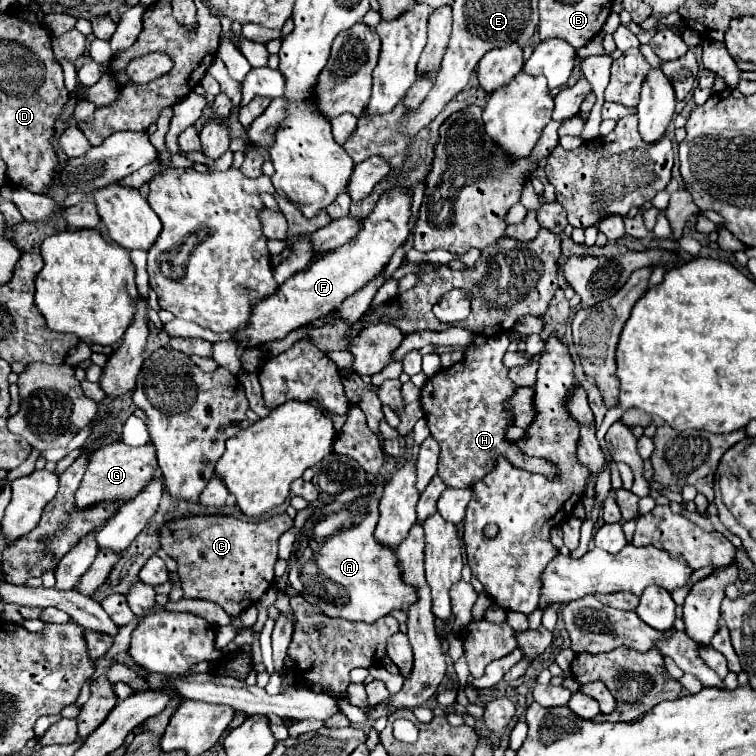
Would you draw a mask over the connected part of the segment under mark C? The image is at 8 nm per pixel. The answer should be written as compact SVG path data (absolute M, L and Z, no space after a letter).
M285 512L263 522L243 522L235 516L185 516L167 520L167 524L161 526L159 536L161 548L177 562L177 570L183 580L183 596L191 600L211 600L219 604L231 618L237 618L245 608L259 602L267 588L271 588L275 580L273 566L277 562L277 540L291 526L293 520Z

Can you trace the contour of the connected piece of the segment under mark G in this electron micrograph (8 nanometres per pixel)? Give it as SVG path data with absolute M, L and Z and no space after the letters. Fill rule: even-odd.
M113 442L95 448L87 454L87 472L81 480L79 490L75 492L75 506L79 510L93 508L101 502L117 502L117 500L129 500L147 486L147 480L155 476L157 460L155 460L155 448L153 444L145 444L139 448L127 446L123 442Z

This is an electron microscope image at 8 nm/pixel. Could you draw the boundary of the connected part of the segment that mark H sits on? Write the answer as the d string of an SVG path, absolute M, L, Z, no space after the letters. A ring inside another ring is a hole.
M491 336L485 344L475 346L471 350L465 350L465 356L461 362L453 364L451 368L439 370L435 376L427 378L425 386L421 388L421 408L425 412L427 426L431 430L431 438L437 440L441 454L439 454L439 472L437 476L449 486L449 488L469 488L477 480L481 480L487 472L491 472L499 458L509 460L515 468L531 470L539 474L551 474L551 466L539 458L527 458L515 442L507 440L507 428L513 426L511 408L505 404L517 390L517 384L513 384L507 376L509 368L503 364L503 354L507 352L509 338L503 336Z

